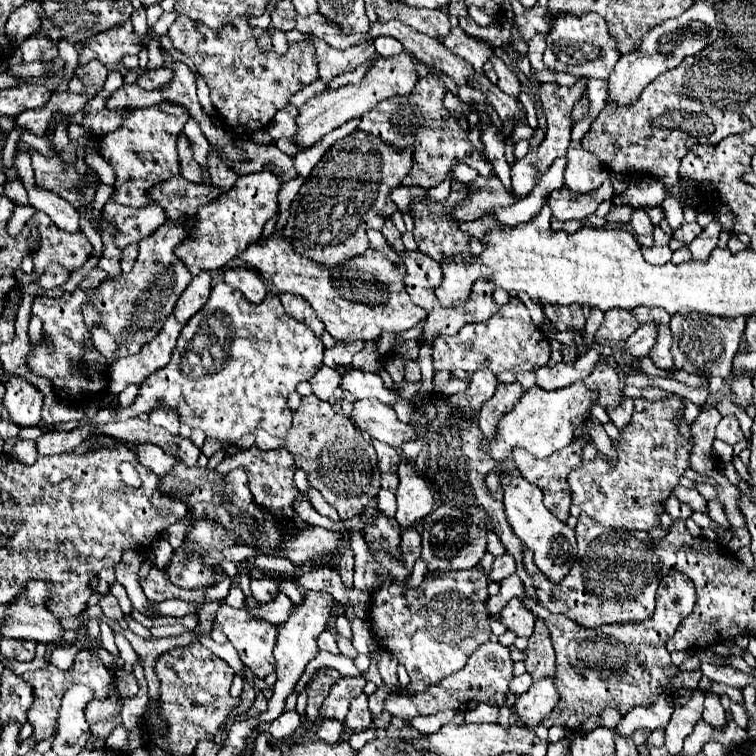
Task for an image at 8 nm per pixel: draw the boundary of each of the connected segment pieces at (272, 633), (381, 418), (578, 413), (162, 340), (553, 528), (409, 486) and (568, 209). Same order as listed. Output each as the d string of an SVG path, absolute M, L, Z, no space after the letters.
M225 603L217 611L213 627L229 637L245 667L257 677L265 679L273 671L273 641L277 641L277 627L253 619L245 607L233 609Z
M377 399L355 401L349 419L359 431L369 433L373 439L383 441L395 449L407 441L415 441L409 425L401 423L395 411Z
M581 381L551 393L545 393L543 389L537 387L527 389L515 403L515 407L499 419L495 437L487 441L493 461L509 459L517 445L525 447L539 459L549 457L551 453L567 447L573 441L573 431L577 427L583 427L583 421L591 415L593 403L597 403L597 395L589 393Z
M171 313L163 329L159 331L159 335L153 337L149 343L145 343L139 353L121 357L115 361L109 373L108 391L112 394L119 394L131 384L139 386L149 376L149 373L165 367L171 359L173 345L181 329L183 325Z
M511 471L509 475L503 475L503 489L505 489L505 499L503 499L505 513L515 535L523 541L525 547L533 551L533 563L539 567L539 571L545 573L545 577L551 583L561 583L563 577L573 567L573 563L577 561L575 531L567 523L561 523L543 505L543 493L535 485L529 485L529 481L525 481L519 471Z
M409 463L399 465L399 489L397 489L397 513L395 519L401 527L411 527L433 511L433 495L423 477L417 475Z
M607 179L599 189L593 193L573 193L569 187L561 187L551 193L549 197L549 207L553 211L553 217L559 221L569 221L569 219L585 219L587 215L595 213L599 203L611 199L615 195L611 181Z

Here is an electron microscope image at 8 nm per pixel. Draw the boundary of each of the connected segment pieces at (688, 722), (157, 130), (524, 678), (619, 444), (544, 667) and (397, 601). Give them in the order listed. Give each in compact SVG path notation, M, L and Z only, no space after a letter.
M697 689L685 707L675 707L673 717L665 729L665 747L669 749L671 755L681 753L685 737L693 731L695 723L701 719L703 699L705 699L703 691Z
M161 103L143 109L131 109L129 115L123 117L123 123L113 133L97 135L97 147L103 159L115 169L115 193L111 201L129 205L129 207L145 207L153 199L149 197L149 189L157 183L167 181L173 175L179 175L179 157L177 157L177 133L183 131L185 121L189 119L189 111L181 109L181 105Z
M525 673L525 675L519 675L519 677L513 677L511 683L509 683L509 689L513 695L523 695L527 689L531 687L531 677Z
M667 395L659 401L633 399L633 403L631 423L621 429L615 441L617 465L607 463L605 455L597 453L593 461L583 461L581 467L573 469L567 475L567 483L571 501L601 525L647 531L659 527L663 503L689 469L691 445L677 427L677 417L685 409L685 397Z
M543 621L535 623L535 631L529 637L525 667L527 673L533 677L533 681L555 675L555 653L549 641L549 631L545 629Z
M479 569L469 571L427 571L425 581L419 587L407 587L407 581L385 581L379 585L371 599L371 625L377 645L387 649L397 657L401 665L405 665L411 685L405 689L405 695L425 691L427 687L435 685L437 681L457 673L465 667L469 655L483 643L489 641L489 613L485 601L489 599L487 593L487 577Z

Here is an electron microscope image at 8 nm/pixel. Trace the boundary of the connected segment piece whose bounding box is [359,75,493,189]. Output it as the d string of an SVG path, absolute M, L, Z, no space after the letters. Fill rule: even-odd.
M429 75L423 77L413 93L405 99L385 99L377 107L373 107L359 123L359 129L365 133L373 133L379 137L383 143L395 147L395 149L405 149L413 147L413 169L409 173L413 185L421 185L425 189L439 185L445 181L445 177L455 169L457 163L467 163L469 167L477 169L481 177L493 177L493 165L489 159L485 159L469 141L469 125L465 117L451 115L445 105L445 85L439 77ZM405 109L411 113L411 117L401 117L399 111ZM417 113L417 115L415 115ZM421 113L421 115L419 115Z

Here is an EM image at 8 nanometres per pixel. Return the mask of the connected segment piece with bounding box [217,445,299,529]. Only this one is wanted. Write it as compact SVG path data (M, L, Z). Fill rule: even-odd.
M257 445L249 447L249 449L241 449L237 451L235 455L229 455L225 457L219 465L217 465L217 471L227 475L229 471L233 469L239 469L243 467L247 471L247 477L249 477L249 487L251 487L251 493L253 493L253 501L255 505L259 505L261 509L265 509L267 513L271 513L281 527L293 527L295 525L295 501L299 497L299 491L295 487L295 481L293 481L293 475L297 471L297 465L293 461L293 455L287 451L287 449L273 449L273 451L263 451L259 449Z

